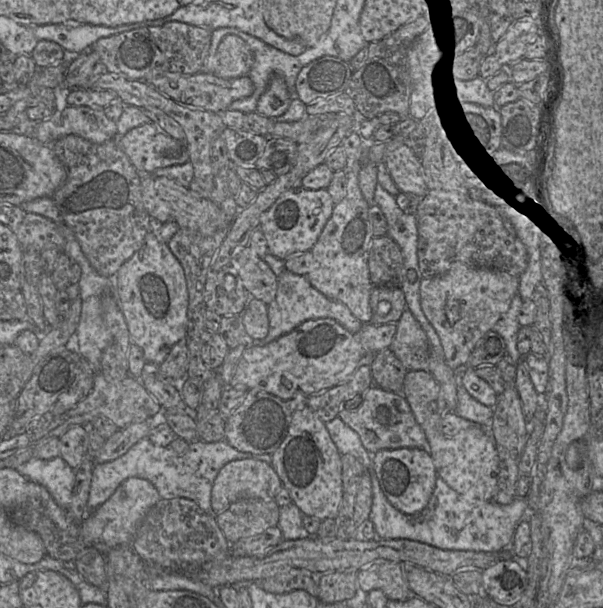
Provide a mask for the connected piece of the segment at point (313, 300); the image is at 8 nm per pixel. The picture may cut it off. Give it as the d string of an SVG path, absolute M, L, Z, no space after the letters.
M286 269L278 276L276 298L269 305L267 305L267 310L269 332L264 339L251 340L252 345L267 345L275 339L290 333L307 320L330 318L338 322L351 333L357 333L363 327L363 324L343 303L327 298L311 286L306 276L294 274Z

